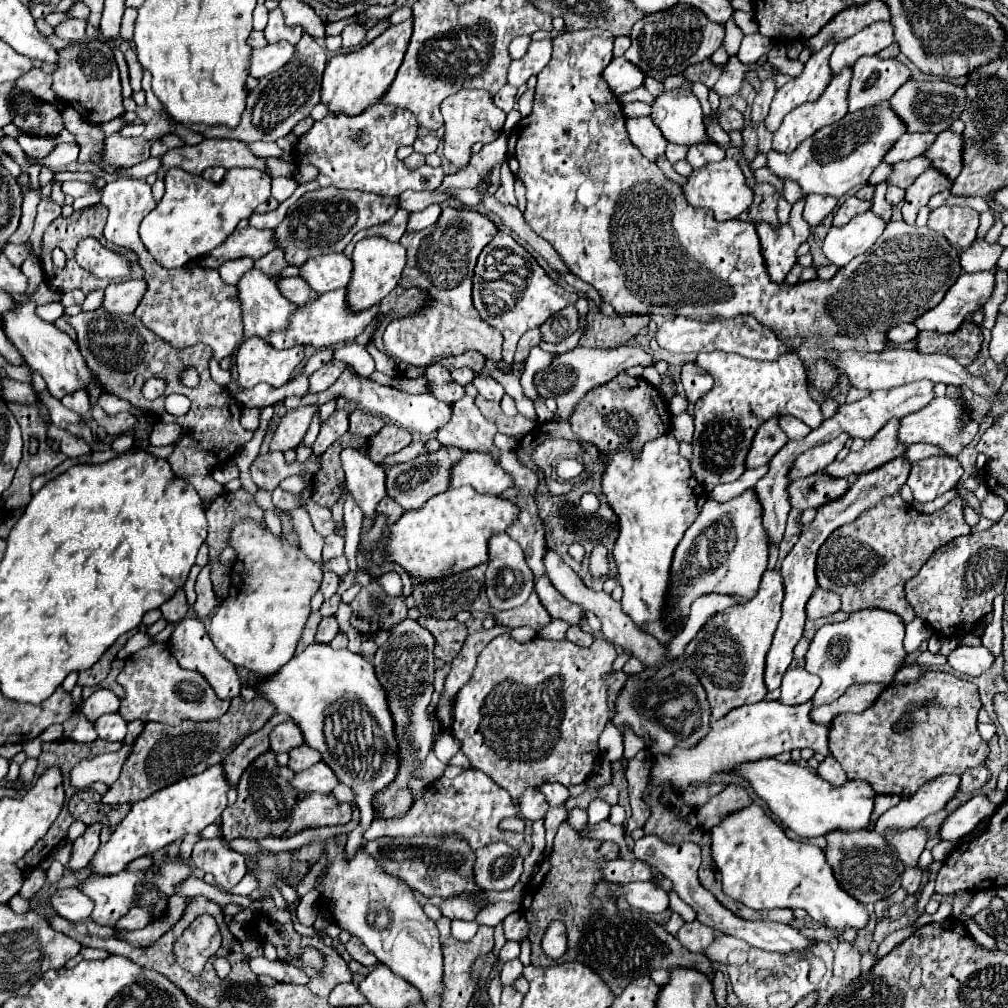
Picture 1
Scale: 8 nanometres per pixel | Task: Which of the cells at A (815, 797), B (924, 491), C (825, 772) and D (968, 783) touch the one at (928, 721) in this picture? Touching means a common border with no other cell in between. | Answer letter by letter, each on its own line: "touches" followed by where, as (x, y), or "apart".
A: touches (863, 780)
B: apart
C: touches (840, 765)
D: touches (971, 768)

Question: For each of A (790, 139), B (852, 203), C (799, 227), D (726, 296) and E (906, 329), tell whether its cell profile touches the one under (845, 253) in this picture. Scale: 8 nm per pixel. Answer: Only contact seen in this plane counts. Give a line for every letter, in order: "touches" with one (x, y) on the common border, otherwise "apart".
A: apart
B: touches (851, 218)
C: apart
D: touches (866, 250)
E: apart

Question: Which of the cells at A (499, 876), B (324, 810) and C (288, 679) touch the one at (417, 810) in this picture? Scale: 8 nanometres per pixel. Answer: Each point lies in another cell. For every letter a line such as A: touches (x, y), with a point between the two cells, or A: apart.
A: touches (496, 842)
B: apart
C: touches (367, 829)

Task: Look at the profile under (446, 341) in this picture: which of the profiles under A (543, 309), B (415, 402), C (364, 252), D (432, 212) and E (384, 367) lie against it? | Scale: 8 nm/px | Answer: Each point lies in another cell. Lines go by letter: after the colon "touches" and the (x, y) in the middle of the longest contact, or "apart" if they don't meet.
A: touches (472, 296)
B: apart
C: touches (406, 260)
D: touches (429, 225)
E: touches (390, 356)

